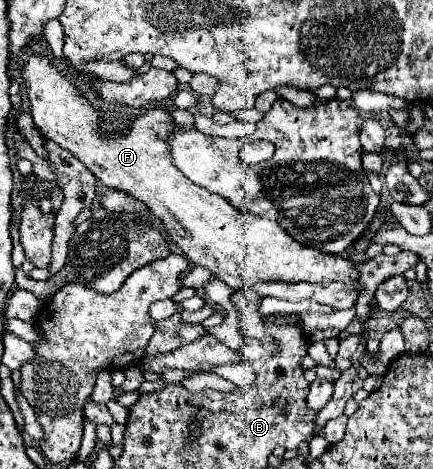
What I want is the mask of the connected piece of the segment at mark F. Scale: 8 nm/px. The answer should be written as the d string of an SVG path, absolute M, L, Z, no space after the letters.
M34 55L26 67L24 67L24 79L26 79L26 93L30 101L30 113L42 135L60 147L72 151L106 187L124 191L138 201L142 201L158 219L162 219L164 227L168 229L170 239L182 249L182 253L200 267L210 269L220 281L224 281L232 289L244 289L254 283L320 283L328 285L332 281L344 283L352 287L354 291L362 291L362 285L358 283L358 271L350 259L344 259L340 255L330 255L316 251L312 247L306 247L298 243L294 237L290 237L278 223L272 223L268 219L242 213L234 205L230 205L226 199L222 199L216 193L210 193L196 183L192 183L174 163L172 155L168 151L168 135L176 131L176 123L172 115L164 109L150 109L138 119L132 121L132 127L118 137L110 137L108 133L102 133L98 129L100 111L92 109L82 95L78 93L78 87L72 79L62 75L46 57Z

